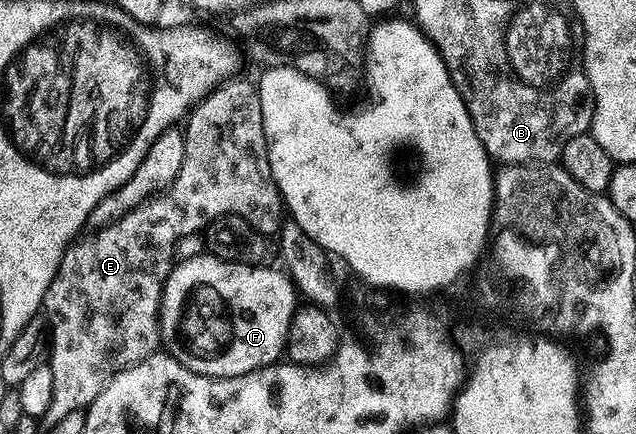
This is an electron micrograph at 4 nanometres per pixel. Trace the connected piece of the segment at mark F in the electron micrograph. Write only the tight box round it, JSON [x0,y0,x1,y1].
[159,251,299,377]

